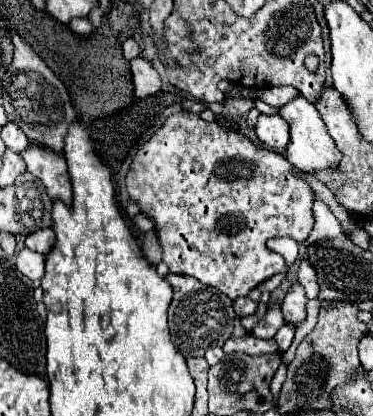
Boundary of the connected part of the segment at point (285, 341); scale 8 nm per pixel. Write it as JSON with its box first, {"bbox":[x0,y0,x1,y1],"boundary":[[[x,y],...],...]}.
{"bbox":[274,323,296,353],"boundary":[[[286,323],[286,325],[284,325],[284,327],[282,327],[278,333],[276,333],[276,337],[274,337],[274,339],[276,339],[276,343],[280,345],[280,351],[282,351],[282,353],[284,353],[284,351],[286,351],[286,349],[292,345],[294,331],[296,331],[296,329],[294,329],[294,325]]]}

